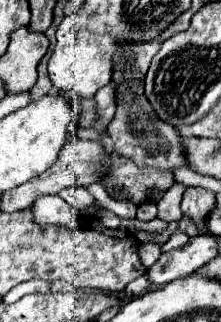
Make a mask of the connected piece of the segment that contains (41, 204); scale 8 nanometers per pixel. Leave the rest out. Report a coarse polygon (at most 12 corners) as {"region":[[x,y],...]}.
{"region":[[42,196],[32,208],[40,226],[74,222],[74,210],[60,196]]}

